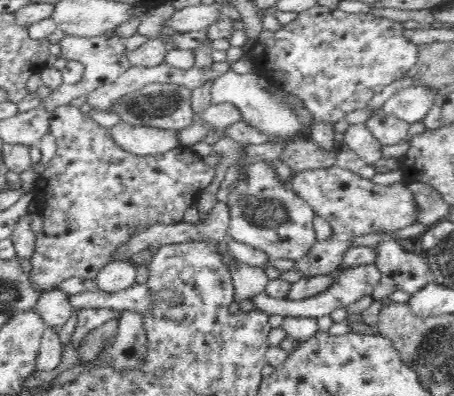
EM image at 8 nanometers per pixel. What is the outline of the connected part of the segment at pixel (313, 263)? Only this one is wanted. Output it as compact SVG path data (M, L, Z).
M335 164L328 168L306 170L294 173L289 185L302 197L316 216L326 218L332 227L332 237L318 241L300 260L294 262L294 270L302 277L330 275L342 265L342 254L354 246L353 239L374 233L392 233L416 223L412 194L397 178L387 185L372 183L358 173L338 168Z

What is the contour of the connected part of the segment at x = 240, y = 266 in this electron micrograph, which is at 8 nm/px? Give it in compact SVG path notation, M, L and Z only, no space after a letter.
M228 249L228 257L232 259L231 276L234 280L233 300L240 303L252 296L264 294L268 276L262 267L245 264L233 257L232 252Z

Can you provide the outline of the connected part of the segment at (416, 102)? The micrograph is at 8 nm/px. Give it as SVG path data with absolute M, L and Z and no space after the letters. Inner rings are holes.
M412 85L390 96L380 108L380 112L384 116L394 116L412 124L427 115L437 94L438 89Z

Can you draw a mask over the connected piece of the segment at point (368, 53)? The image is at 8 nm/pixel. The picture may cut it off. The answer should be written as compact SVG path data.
M318 5L303 10L296 20L282 25L278 30L268 31L264 28L251 48L251 62L258 69L258 74L268 79L271 86L294 95L314 114L316 124L312 124L310 128L313 144L323 152L332 154L340 146L334 139L331 126L342 120L347 113L366 108L368 101L376 93L391 82L407 76L407 72L414 66L418 48L403 37L402 29L405 26L399 21L381 18L371 12L354 14L339 7L330 10Z

